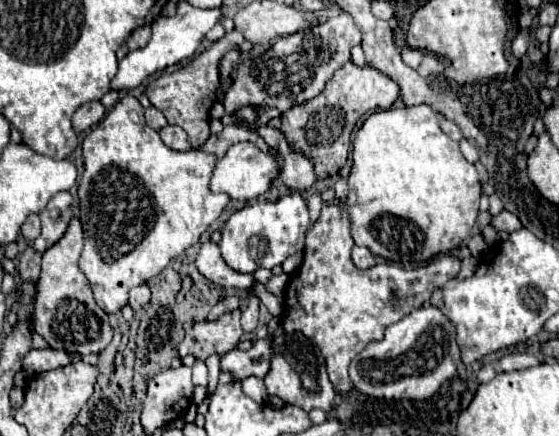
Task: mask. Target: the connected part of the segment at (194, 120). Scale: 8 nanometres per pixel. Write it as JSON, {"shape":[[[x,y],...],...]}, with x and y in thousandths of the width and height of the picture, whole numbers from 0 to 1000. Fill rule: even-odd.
{"shape":[[[413,71],[399,89],[385,94],[381,108],[345,131],[327,158],[313,167],[292,167],[288,177],[267,186],[259,200],[259,218],[267,222],[270,241],[295,264],[302,287],[320,287],[324,296],[331,296],[349,342],[356,342],[374,314],[374,250],[385,236],[385,213],[392,195],[392,140],[403,117],[431,103],[435,94],[438,89],[428,71]]]}

